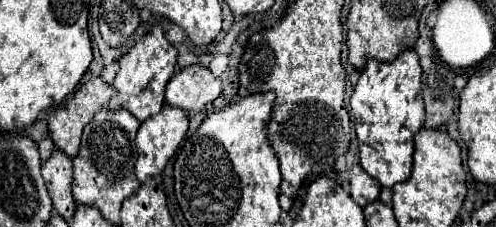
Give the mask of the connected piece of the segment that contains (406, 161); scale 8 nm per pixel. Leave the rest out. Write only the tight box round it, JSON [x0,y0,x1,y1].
[351,49,423,187]

